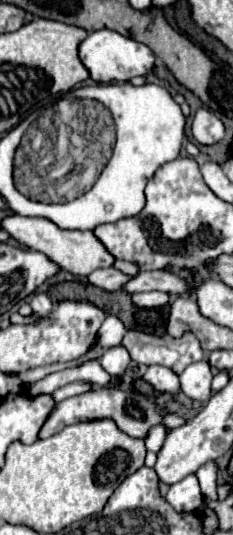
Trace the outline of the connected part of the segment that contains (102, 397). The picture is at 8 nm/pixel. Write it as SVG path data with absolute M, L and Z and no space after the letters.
M98 388L98 390L90 390L86 394L72 396L72 398L66 398L62 402L58 402L54 406L54 410L50 412L50 416L46 418L44 426L40 428L38 438L48 438L48 436L60 432L64 426L70 426L70 424L76 424L76 422L102 420L102 418L114 420L116 426L132 438L144 438L150 426L162 424L162 414L164 412L158 410L156 404L142 394L136 394L132 390L120 390L120 388Z

